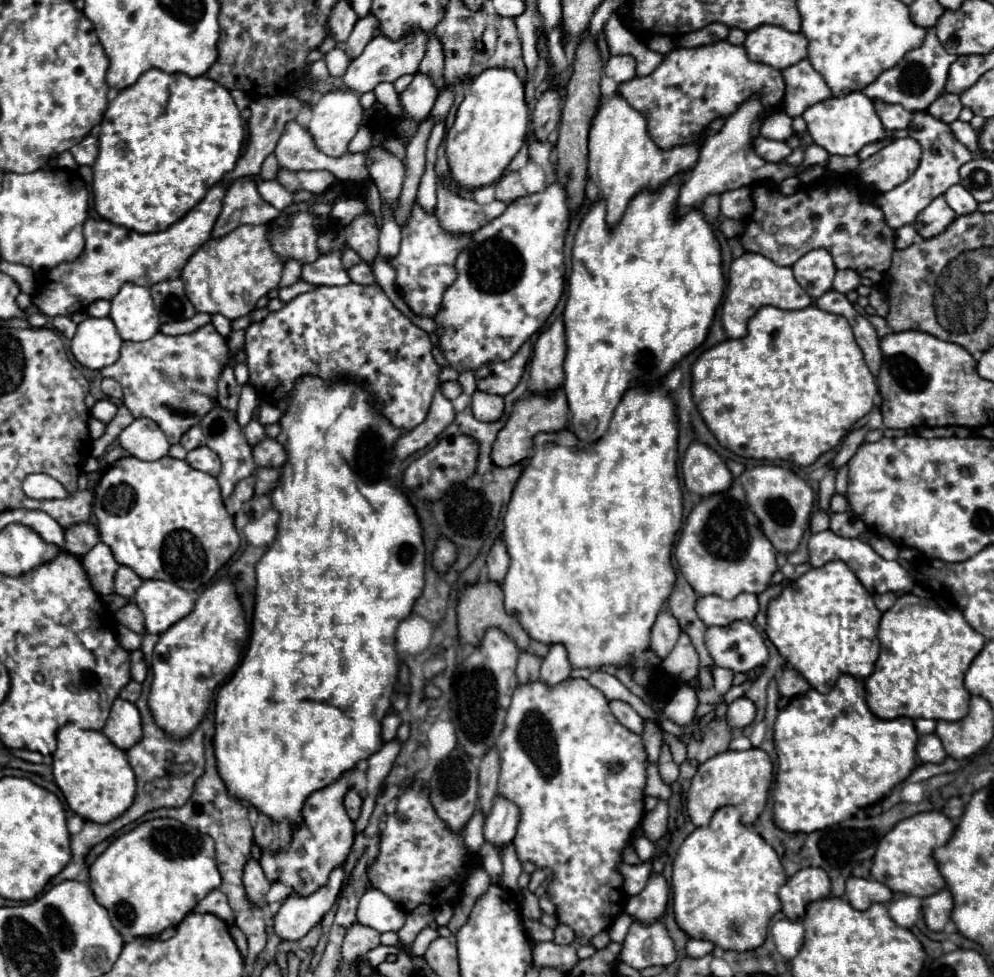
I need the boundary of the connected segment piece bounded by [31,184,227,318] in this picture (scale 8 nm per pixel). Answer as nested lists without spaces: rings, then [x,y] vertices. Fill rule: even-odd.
[[[225,184],[211,186],[195,208],[163,232],[139,234],[107,220],[89,218],[83,226],[85,248],[81,256],[73,262],[63,262],[51,270],[39,272],[37,290],[31,294],[33,304],[41,310],[41,314],[51,318],[71,316],[77,310],[85,310],[95,300],[111,300],[125,282],[151,288],[157,282],[179,278],[183,264],[187,264],[191,254],[211,238],[213,224],[221,212],[225,188]]]

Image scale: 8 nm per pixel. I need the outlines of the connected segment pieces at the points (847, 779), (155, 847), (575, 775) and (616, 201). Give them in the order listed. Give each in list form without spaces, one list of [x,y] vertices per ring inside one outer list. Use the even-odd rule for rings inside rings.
[[[843,674],[837,684],[831,688],[831,692],[821,694],[815,688],[807,690],[803,696],[795,696],[789,706],[785,710],[781,710],[777,714],[775,720],[775,748],[777,748],[777,776],[775,776],[775,790],[773,790],[773,812],[775,812],[775,824],[787,832],[815,832],[819,828],[829,828],[833,824],[839,824],[841,820],[847,820],[847,816],[853,816],[859,808],[871,806],[881,802],[897,784],[905,782],[909,778],[909,774],[913,772],[913,768],[917,766],[915,760],[915,746],[917,746],[917,730],[911,718],[895,718],[895,720],[879,720],[877,716],[871,714],[871,710],[867,708],[865,702],[865,684],[861,678],[855,676],[847,676]]]
[[[171,818],[147,820],[135,826],[133,830],[117,836],[103,854],[91,864],[91,890],[95,900],[107,908],[111,924],[125,938],[137,936],[157,936],[169,926],[177,926],[193,906],[203,900],[211,890],[219,888],[221,876],[215,864],[215,842],[211,836],[201,834],[195,828],[187,828]]]
[[[567,678],[563,682],[559,682],[557,686],[547,686],[545,682],[537,680],[537,682],[527,682],[527,684],[519,684],[513,692],[511,698],[511,706],[507,708],[507,716],[505,716],[505,728],[497,738],[497,750],[501,756],[501,774],[499,774],[499,794],[505,796],[507,800],[515,802],[521,810],[521,818],[519,818],[519,826],[517,826],[517,836],[515,836],[515,846],[517,846],[517,854],[521,862],[535,862],[537,868],[551,868],[553,874],[553,882],[547,888],[547,894],[551,896],[553,904],[557,906],[557,920],[561,924],[567,924],[573,928],[577,940],[581,944],[589,944],[589,940],[599,934],[601,930],[605,930],[607,926],[611,926],[611,922],[619,916],[619,912],[623,912],[625,904],[627,904],[627,894],[623,892],[623,878],[617,872],[617,864],[621,864],[621,852],[623,848],[629,844],[629,838],[633,836],[633,830],[637,828],[637,824],[641,824],[645,808],[643,808],[643,788],[645,788],[645,770],[647,770],[647,752],[643,748],[641,736],[627,730],[623,724],[617,722],[617,718],[611,714],[609,710],[609,702],[607,698],[593,688],[587,680],[583,678]],[[613,764],[619,764],[621,770],[615,772],[611,770]]]
[[[613,92],[603,98],[591,124],[589,132],[589,176],[595,178],[599,186],[599,196],[607,200],[607,222],[609,226],[617,224],[629,204],[629,200],[643,188],[659,188],[671,176],[687,172],[695,166],[699,156],[699,140],[693,140],[683,146],[673,146],[669,150],[659,148],[647,132],[647,118],[633,110],[627,100]]]

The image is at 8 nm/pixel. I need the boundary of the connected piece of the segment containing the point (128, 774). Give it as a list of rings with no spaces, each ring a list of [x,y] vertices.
[[[65,724],[57,732],[53,776],[69,808],[81,818],[97,824],[107,824],[119,818],[135,798],[135,772],[127,762],[127,752],[111,744],[103,732],[83,730],[75,724]]]

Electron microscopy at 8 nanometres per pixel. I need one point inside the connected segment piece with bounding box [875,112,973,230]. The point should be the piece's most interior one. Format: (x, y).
(943, 155)

